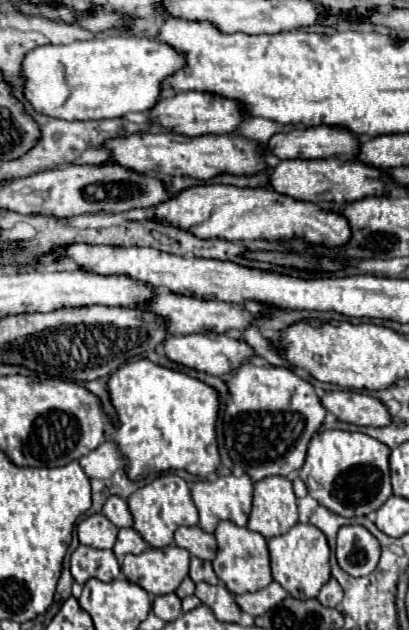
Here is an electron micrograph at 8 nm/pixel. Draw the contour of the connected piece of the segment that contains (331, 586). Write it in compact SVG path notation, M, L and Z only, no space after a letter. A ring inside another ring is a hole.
M330 578L324 586L322 586L322 590L320 590L320 594L318 594L318 600L324 604L324 606L330 606L330 608L336 608L340 602L342 602L342 588L340 588L340 584L336 582L336 578Z

